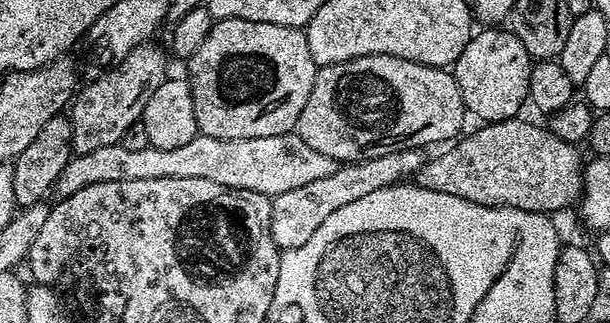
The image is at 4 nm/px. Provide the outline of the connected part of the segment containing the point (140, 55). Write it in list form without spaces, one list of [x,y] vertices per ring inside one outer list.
[[[152,41],[142,42],[127,52],[122,62],[108,67],[101,72],[105,74],[78,89],[71,103],[71,121],[76,134],[73,139],[74,155],[95,152],[95,148],[107,148],[121,139],[131,124],[141,121],[147,100],[151,100],[151,92],[155,92],[155,88],[159,88],[170,73],[164,52],[153,45]]]

